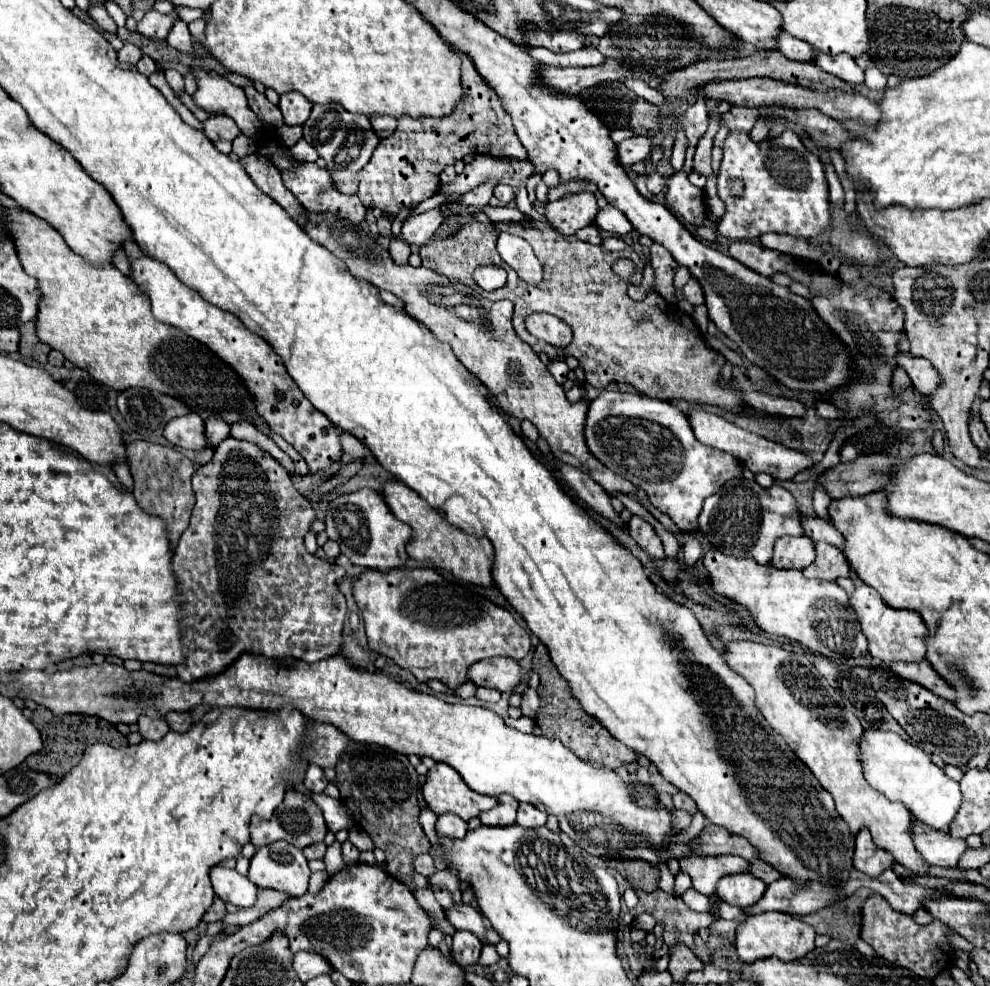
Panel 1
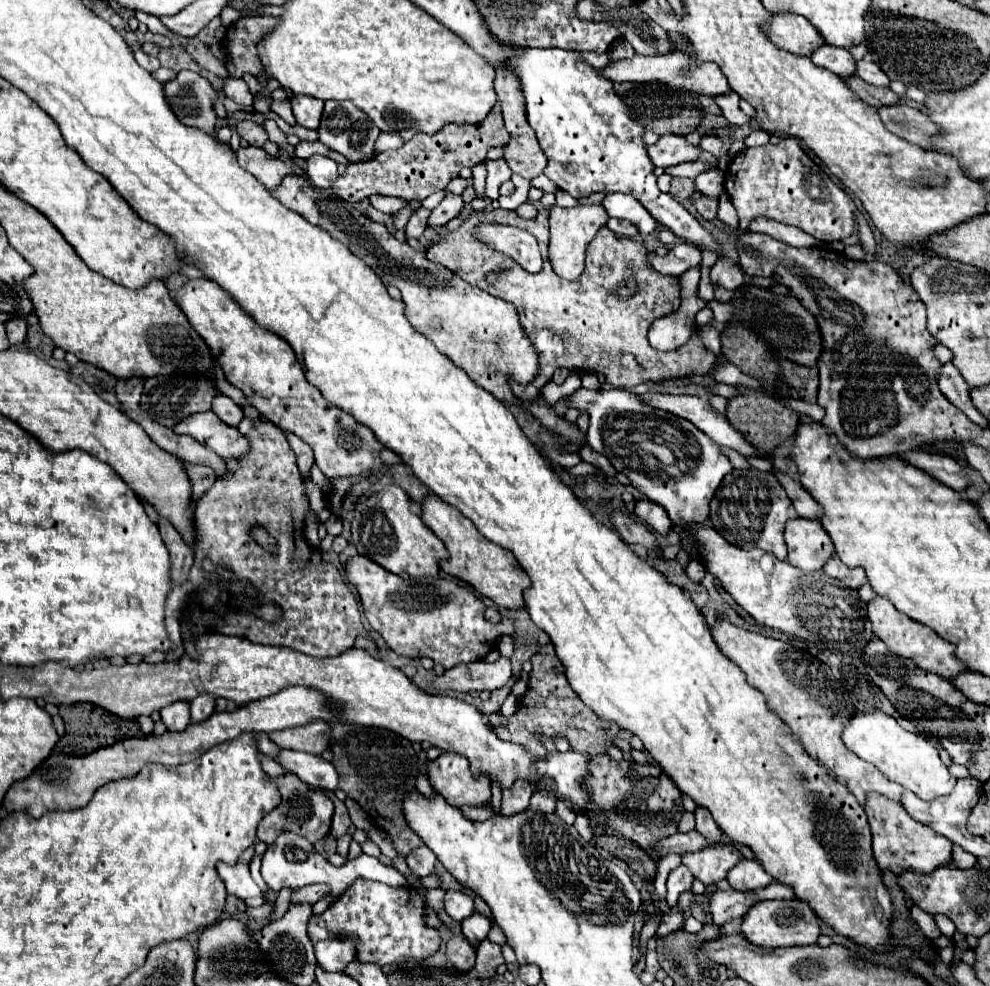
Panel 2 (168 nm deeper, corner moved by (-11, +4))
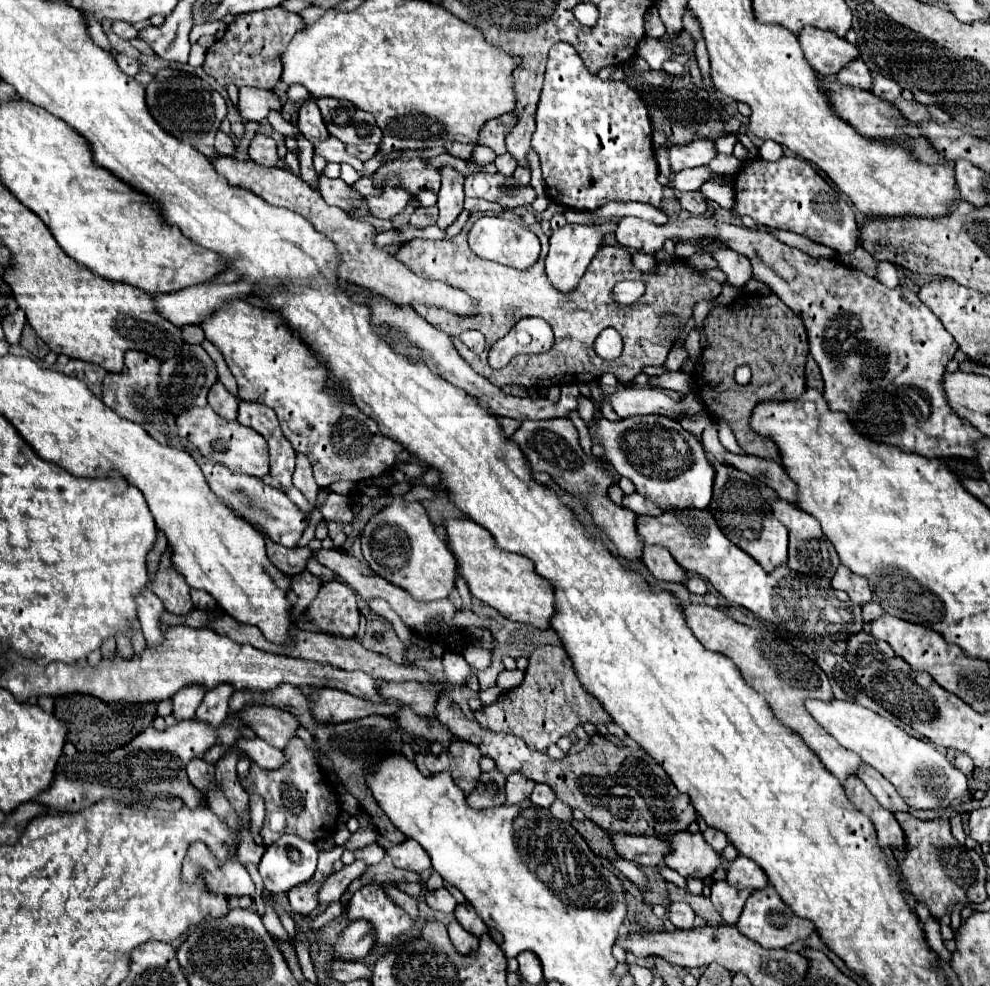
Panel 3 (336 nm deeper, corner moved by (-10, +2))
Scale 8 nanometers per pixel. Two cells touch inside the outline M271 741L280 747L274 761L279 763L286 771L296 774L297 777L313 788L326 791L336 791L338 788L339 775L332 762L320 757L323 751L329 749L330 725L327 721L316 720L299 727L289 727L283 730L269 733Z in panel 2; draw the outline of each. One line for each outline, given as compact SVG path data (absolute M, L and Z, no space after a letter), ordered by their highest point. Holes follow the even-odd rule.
M316 720L303 726L272 731L269 738L282 749L320 756L323 751L329 749L330 725L327 721Z
M280 748L273 760L286 771L296 774L308 786L326 791L336 791L338 788L339 775L336 768L332 762L319 755Z

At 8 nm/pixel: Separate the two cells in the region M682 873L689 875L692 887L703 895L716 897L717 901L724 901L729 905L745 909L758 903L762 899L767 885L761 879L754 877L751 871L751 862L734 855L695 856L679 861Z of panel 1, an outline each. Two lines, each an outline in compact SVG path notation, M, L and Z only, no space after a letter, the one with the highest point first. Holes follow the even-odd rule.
M698 855L681 859L679 864L681 872L691 878L692 887L712 897L715 897L717 883L725 875L751 871L751 862L734 855Z
M749 873L725 875L716 886L717 901L745 909L762 899L767 885Z

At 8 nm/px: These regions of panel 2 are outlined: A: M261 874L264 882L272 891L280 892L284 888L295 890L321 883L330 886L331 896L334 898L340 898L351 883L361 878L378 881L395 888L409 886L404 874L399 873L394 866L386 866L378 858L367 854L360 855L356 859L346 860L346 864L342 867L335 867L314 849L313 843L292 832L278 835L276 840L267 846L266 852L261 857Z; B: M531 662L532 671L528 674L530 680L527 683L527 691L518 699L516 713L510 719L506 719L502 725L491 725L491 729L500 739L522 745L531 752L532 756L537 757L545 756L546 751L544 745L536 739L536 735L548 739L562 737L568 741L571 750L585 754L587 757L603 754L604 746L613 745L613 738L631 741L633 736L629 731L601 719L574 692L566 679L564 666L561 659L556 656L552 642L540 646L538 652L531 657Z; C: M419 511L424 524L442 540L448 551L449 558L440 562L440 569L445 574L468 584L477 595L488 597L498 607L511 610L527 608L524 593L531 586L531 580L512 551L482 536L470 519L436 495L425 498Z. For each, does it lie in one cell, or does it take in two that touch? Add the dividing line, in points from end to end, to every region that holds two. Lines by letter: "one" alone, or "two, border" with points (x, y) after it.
A: one
B: one
C: one

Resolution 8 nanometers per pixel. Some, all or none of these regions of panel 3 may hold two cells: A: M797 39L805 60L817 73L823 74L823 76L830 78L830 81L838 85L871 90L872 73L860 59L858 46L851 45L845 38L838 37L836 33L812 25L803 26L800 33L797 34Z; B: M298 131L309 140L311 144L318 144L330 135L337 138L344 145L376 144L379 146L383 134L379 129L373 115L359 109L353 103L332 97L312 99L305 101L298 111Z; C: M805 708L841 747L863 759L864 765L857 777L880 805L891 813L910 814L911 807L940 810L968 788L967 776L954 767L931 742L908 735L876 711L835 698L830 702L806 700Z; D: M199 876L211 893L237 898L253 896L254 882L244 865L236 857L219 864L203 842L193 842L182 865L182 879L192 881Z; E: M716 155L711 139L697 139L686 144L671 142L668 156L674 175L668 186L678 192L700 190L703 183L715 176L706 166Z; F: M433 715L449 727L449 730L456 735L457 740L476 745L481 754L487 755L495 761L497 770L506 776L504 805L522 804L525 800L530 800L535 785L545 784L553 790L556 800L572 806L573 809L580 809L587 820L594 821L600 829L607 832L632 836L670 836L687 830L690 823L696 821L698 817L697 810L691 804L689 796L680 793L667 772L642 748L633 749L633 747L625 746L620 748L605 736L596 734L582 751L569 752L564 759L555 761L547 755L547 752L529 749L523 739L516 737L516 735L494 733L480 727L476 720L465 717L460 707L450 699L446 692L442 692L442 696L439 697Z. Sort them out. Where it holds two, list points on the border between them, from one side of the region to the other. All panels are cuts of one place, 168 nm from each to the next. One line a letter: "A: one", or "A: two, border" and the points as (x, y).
A: two, border (859, 58), (849, 60), (830, 78)
B: two, border (316, 100), (315, 102), (323, 124), (329, 135)
C: two, border (864, 764), (866, 763), (875, 768), (910, 807)
D: one
E: two, border (705, 166), (683, 168), (674, 174)
F: two, border (506, 776), (512, 772), (520, 772), (536, 783)

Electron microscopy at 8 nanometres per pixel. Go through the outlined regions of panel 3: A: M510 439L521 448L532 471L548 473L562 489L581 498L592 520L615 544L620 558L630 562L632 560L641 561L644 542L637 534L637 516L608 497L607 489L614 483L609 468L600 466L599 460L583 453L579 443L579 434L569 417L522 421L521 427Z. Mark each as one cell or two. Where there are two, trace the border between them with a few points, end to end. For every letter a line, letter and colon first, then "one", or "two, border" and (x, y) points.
A: one

